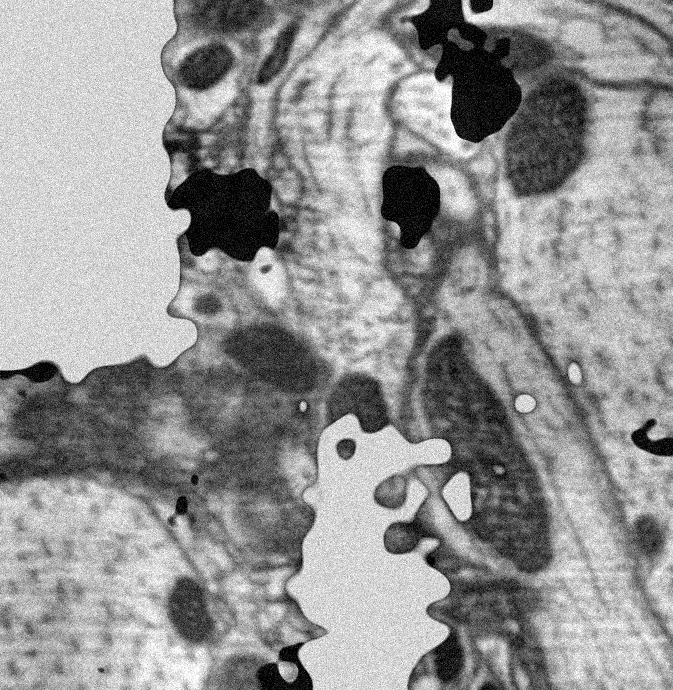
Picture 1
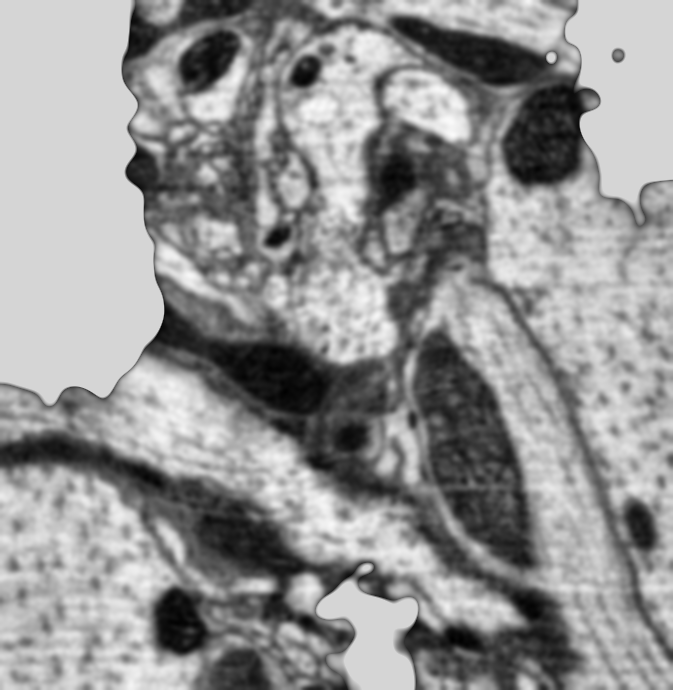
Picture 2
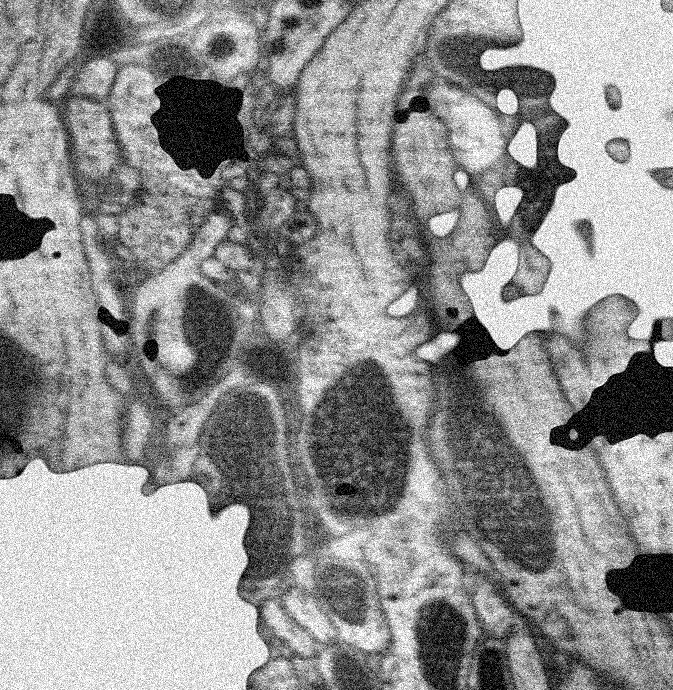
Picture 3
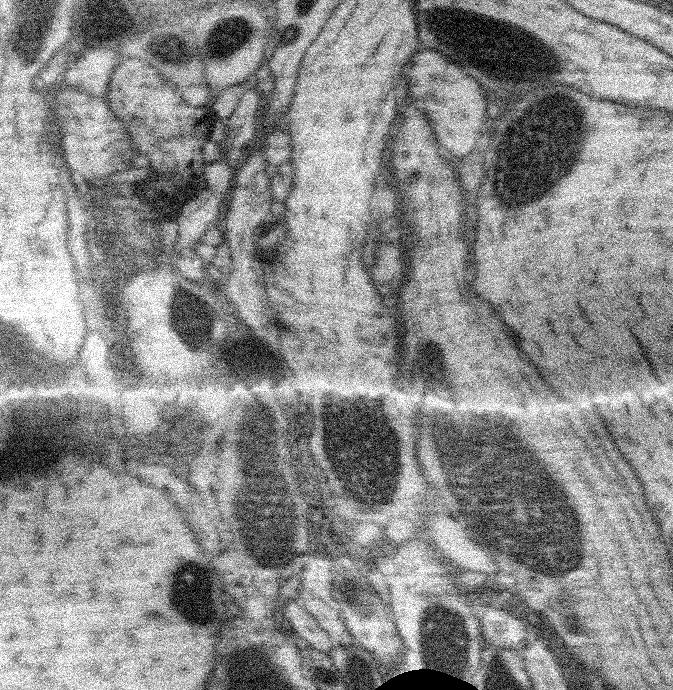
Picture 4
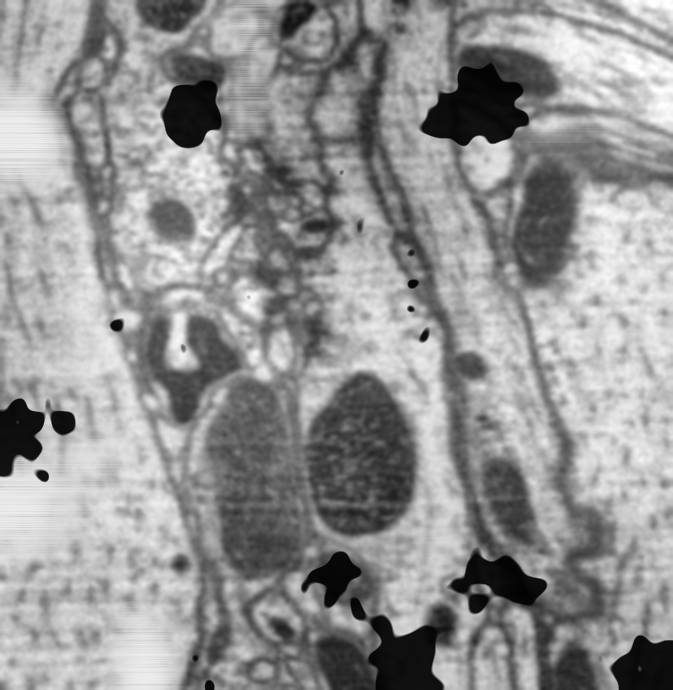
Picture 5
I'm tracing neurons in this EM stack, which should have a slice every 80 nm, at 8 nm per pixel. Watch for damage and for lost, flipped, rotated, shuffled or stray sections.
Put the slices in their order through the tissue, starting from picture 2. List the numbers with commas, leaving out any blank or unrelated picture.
2, 1, 4, 3, 5

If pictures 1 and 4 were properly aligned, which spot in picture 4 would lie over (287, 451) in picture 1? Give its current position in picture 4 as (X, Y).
(292, 448)

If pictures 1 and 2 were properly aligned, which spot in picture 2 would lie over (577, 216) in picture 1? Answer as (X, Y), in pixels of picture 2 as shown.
(579, 222)

